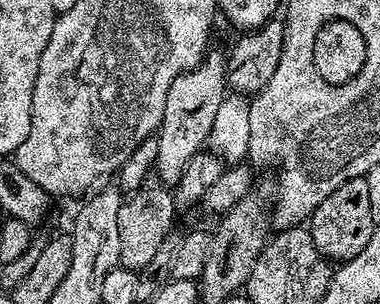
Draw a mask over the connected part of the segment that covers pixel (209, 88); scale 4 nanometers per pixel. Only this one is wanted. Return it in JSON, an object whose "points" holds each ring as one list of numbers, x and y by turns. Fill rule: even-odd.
{"points":[[207,53,199,66,176,76,168,88,168,100,164,100,164,116,156,131,158,143,153,171,157,181,171,188,177,186,184,176,188,160,192,160,192,156,196,156,207,145,212,132,212,120,216,120,216,108,220,108,228,93,226,58,214,53]]}

